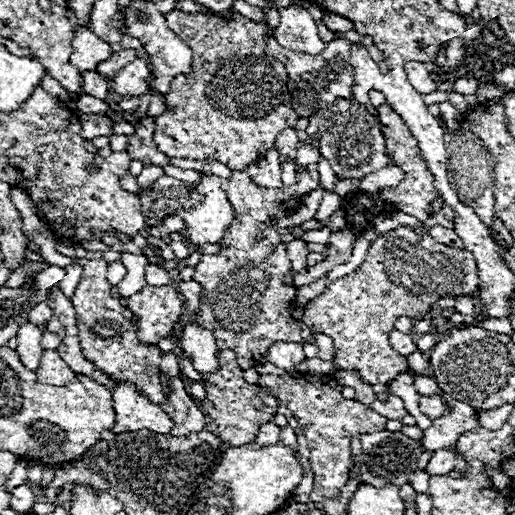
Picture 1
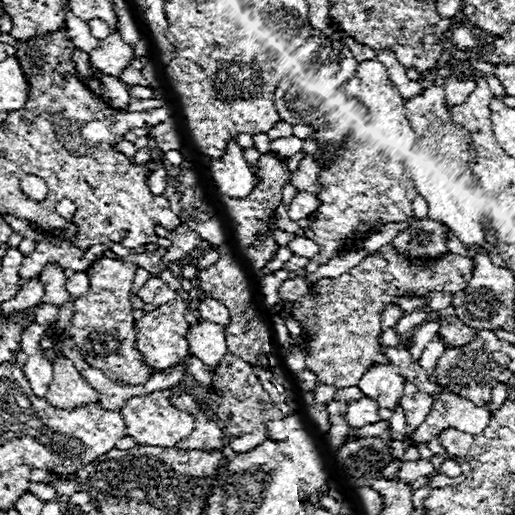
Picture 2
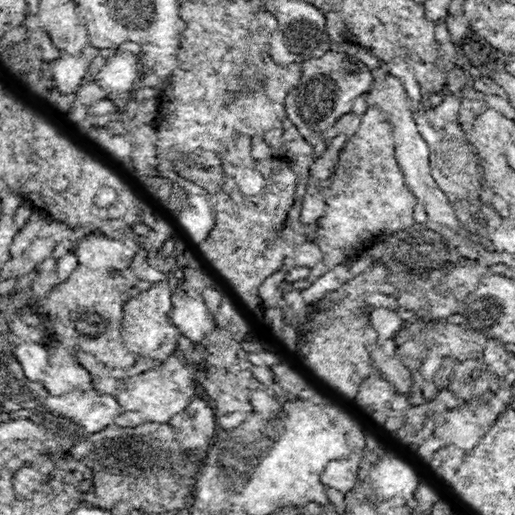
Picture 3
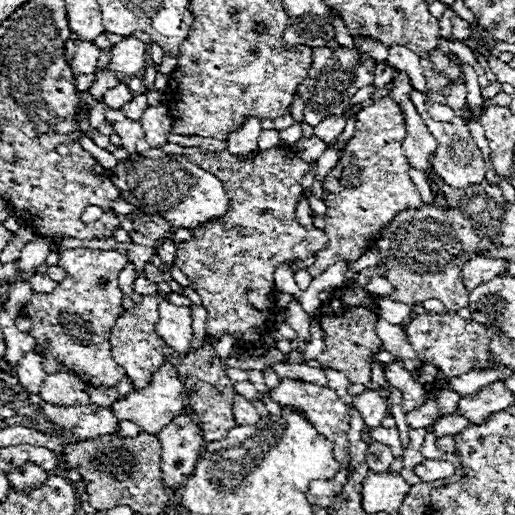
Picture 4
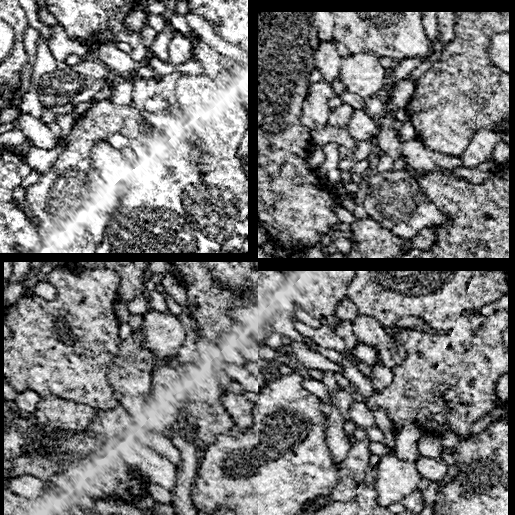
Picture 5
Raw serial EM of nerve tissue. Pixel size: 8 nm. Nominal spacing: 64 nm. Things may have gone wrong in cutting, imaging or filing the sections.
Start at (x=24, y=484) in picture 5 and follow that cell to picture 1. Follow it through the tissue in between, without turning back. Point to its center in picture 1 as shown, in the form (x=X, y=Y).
(x=23, y=498)

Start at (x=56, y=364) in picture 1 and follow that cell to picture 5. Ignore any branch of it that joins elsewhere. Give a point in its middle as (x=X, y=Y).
(x=52, y=413)

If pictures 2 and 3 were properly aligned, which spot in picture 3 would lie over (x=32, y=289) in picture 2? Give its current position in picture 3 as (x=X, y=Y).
(x=22, y=270)

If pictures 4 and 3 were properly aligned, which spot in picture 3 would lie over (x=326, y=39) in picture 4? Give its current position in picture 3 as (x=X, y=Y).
(x=318, y=47)

